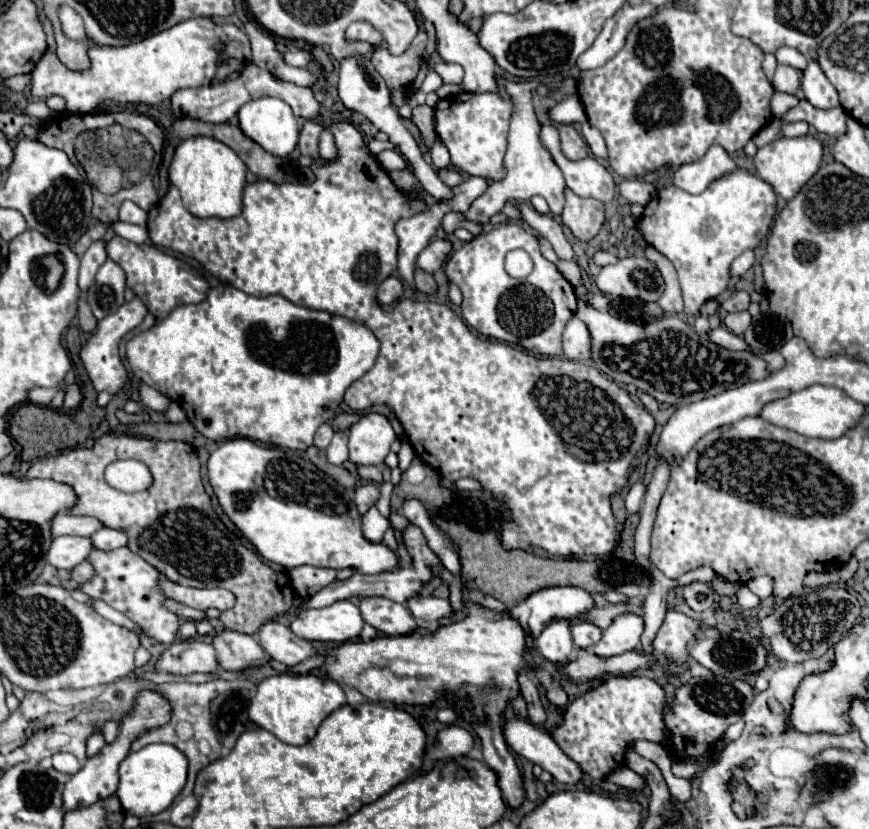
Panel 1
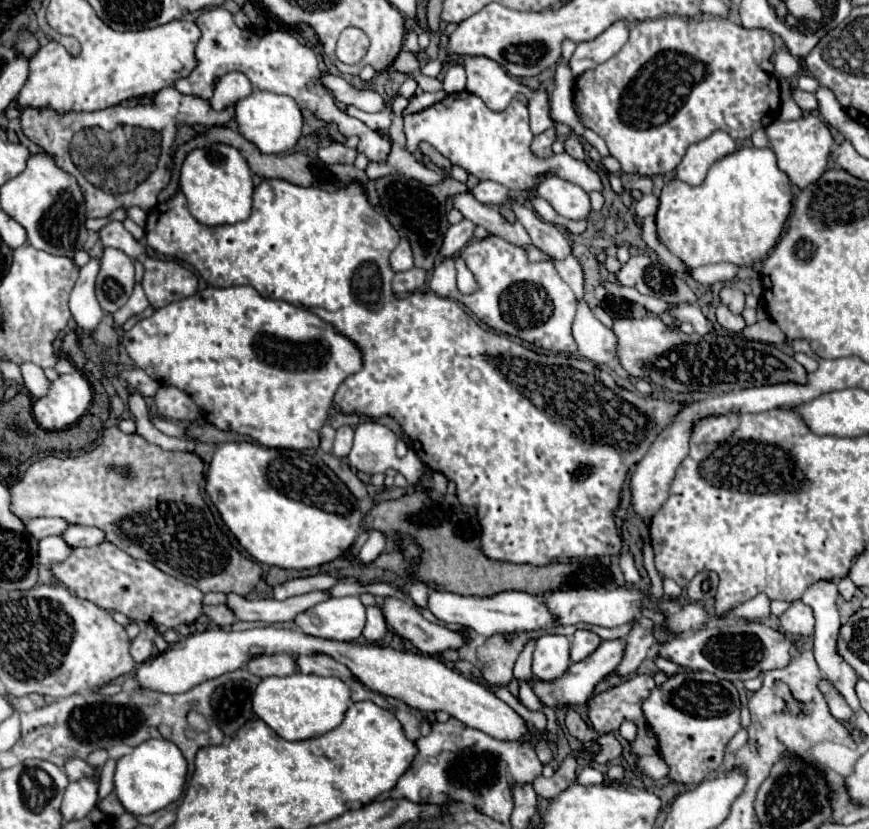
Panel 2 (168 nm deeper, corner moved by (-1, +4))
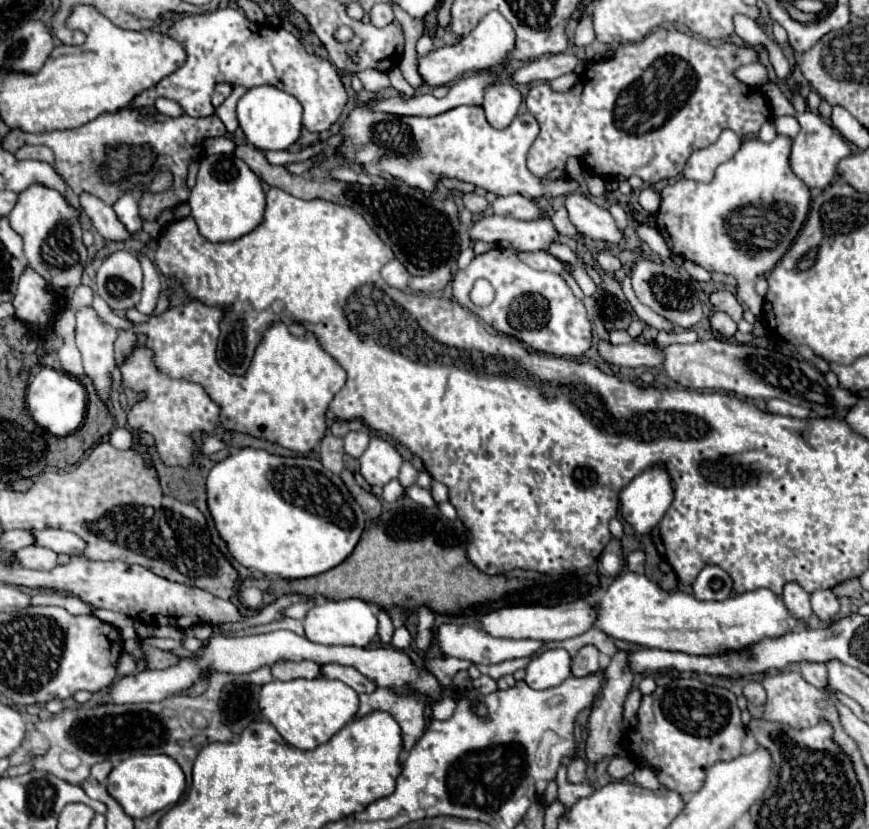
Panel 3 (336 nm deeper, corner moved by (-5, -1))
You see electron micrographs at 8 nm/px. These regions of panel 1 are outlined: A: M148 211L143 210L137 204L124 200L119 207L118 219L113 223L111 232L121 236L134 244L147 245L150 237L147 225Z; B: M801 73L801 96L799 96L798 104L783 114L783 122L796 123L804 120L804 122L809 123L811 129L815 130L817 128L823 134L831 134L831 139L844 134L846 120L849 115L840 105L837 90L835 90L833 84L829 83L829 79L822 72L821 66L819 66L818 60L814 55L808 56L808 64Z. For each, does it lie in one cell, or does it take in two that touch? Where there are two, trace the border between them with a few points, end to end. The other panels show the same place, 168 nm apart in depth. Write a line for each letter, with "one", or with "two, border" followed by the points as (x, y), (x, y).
A: two, border (118, 218), (120, 221), (127, 221), (145, 227)
B: two, border (801, 96), (817, 107), (827, 108), (840, 105)

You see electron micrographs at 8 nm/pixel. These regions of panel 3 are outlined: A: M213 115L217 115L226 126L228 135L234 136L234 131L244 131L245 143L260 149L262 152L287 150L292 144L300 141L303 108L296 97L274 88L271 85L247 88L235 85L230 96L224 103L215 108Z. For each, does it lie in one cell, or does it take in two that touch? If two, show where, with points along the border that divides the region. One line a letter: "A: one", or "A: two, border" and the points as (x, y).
A: two, border (247, 88), (236, 102), (238, 130)

